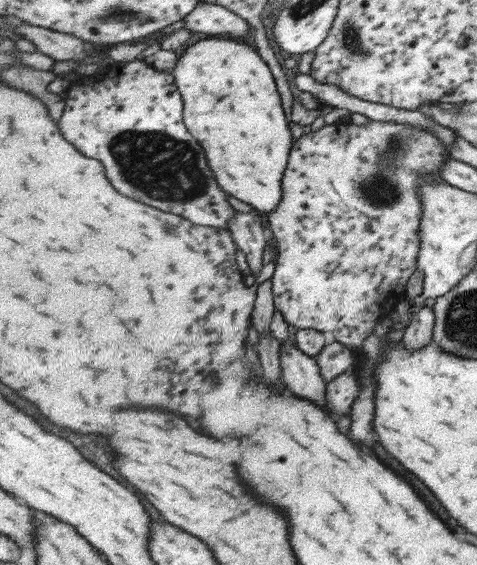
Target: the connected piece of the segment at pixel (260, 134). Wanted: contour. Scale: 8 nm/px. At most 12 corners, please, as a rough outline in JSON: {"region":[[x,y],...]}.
{"region":[[208,36],[172,73],[220,186],[269,216],[294,138],[252,42]]}

